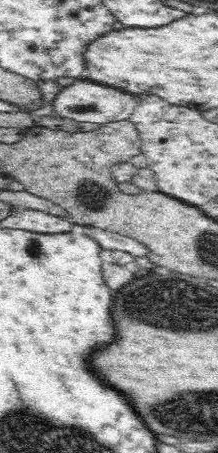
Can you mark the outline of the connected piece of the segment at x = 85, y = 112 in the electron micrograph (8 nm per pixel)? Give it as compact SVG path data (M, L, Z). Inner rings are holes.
M75 79L73 84L59 88L59 92L48 104L52 116L69 118L73 122L96 122L102 125L113 121L128 120L135 108L133 104L138 104L138 102L133 102L131 96L125 96L117 90L105 88L93 81Z

